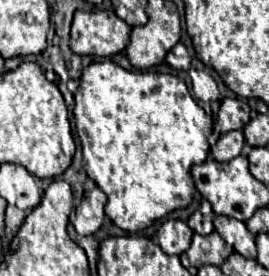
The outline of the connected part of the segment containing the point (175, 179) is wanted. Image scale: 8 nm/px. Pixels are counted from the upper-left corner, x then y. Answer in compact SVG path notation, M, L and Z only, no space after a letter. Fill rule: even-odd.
M107 59L83 69L74 100L73 115L83 147L83 167L107 195L105 215L117 227L129 233L141 231L193 201L195 181L191 177L191 167L203 163L209 155L207 117L211 116L197 105L183 79L171 73L125 71L121 65Z

